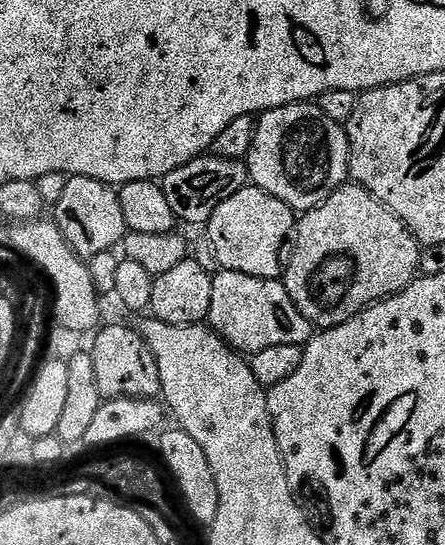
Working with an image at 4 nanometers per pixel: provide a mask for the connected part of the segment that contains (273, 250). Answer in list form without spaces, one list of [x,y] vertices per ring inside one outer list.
[[[251,184],[244,186],[230,200],[222,200],[206,223],[208,242],[220,270],[242,272],[246,276],[279,279],[282,274],[284,241],[293,237],[298,218],[282,200]]]

